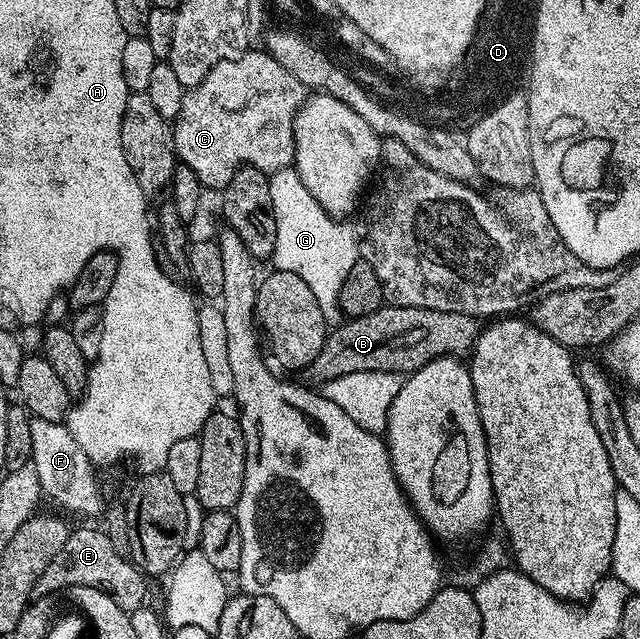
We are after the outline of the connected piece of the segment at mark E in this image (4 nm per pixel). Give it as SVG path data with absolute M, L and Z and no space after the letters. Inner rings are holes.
M77 528L70 531L67 542L63 542L63 550L55 554L55 558L39 574L37 592L57 592L75 586L95 586L103 590L124 612L134 612L146 607L145 583L147 577L124 551L117 549L117 544L105 532L97 528Z

